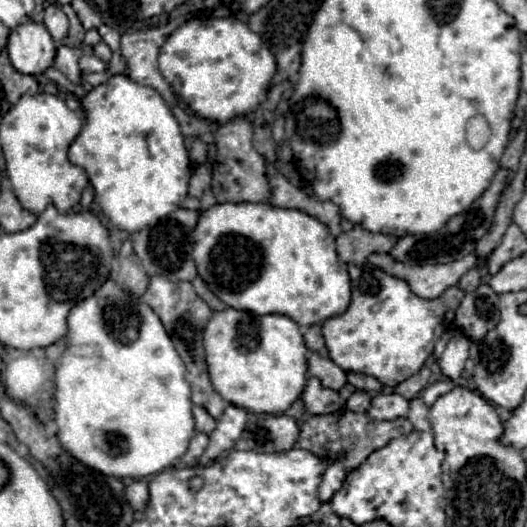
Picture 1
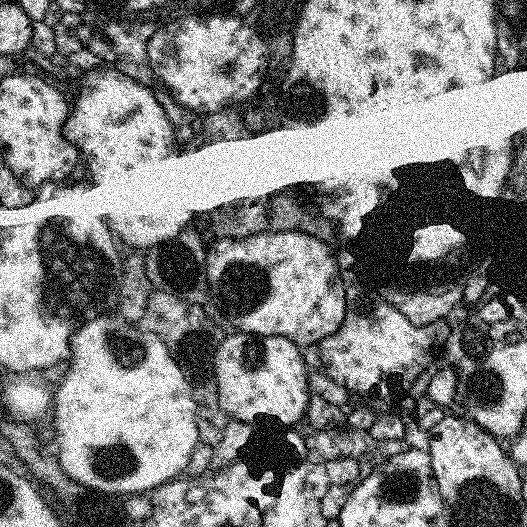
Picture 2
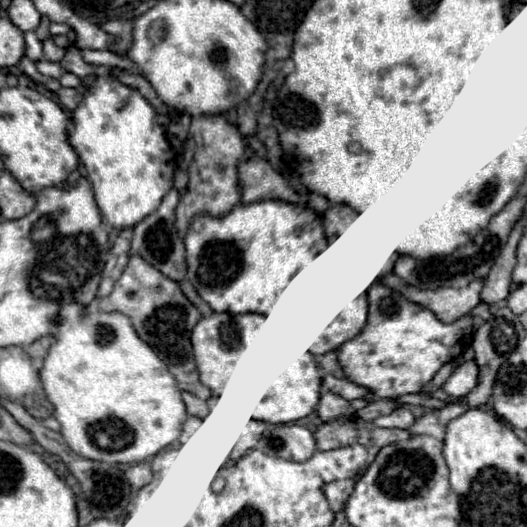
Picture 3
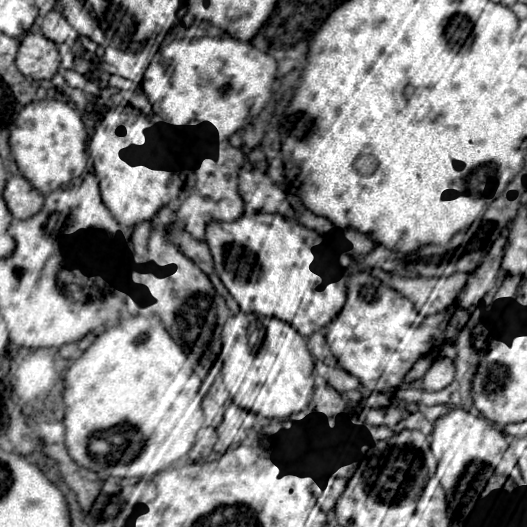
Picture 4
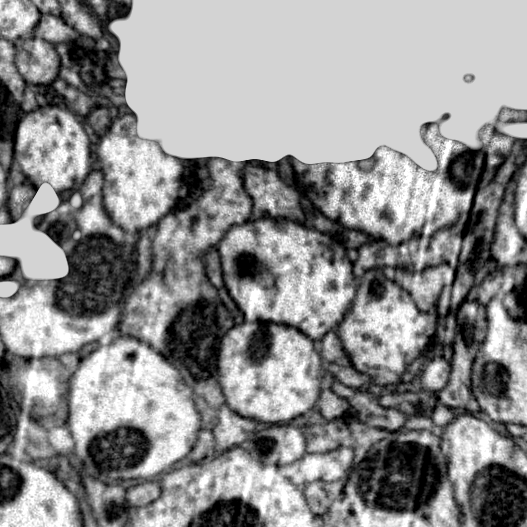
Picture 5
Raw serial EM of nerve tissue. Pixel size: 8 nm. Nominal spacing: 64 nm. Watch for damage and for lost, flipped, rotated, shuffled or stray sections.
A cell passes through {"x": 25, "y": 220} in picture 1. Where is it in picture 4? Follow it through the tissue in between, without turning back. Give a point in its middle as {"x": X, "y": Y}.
{"x": 23, "y": 201}

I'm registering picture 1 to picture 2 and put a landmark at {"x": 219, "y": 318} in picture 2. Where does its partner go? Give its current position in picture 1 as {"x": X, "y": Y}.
{"x": 211, "y": 294}

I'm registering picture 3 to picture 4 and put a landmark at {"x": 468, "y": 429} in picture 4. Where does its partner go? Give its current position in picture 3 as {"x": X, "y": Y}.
{"x": 485, "y": 436}

